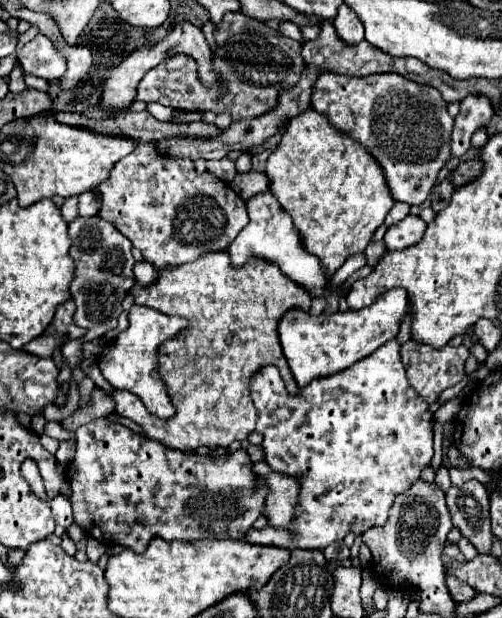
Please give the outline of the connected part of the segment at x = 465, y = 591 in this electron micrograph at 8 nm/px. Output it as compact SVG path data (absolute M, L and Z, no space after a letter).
M448 576L448 578L446 578L446 586L448 586L450 596L454 598L454 602L466 602L466 600L470 600L474 594L478 594L474 588L470 588L468 584L460 582L460 580L454 578L454 576Z

